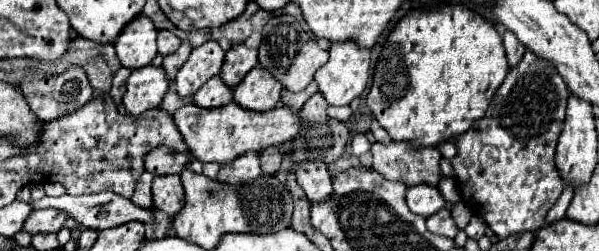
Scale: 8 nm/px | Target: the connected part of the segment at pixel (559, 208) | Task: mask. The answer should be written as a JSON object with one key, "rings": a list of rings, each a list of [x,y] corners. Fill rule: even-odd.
{"rings":[[[566,186],[564,192],[562,192],[562,196],[558,198],[558,202],[554,204],[554,208],[546,214],[546,224],[552,224],[554,220],[560,220],[560,218],[566,216],[566,210],[568,210],[568,204],[572,200],[572,194],[574,194],[572,186]]]}

